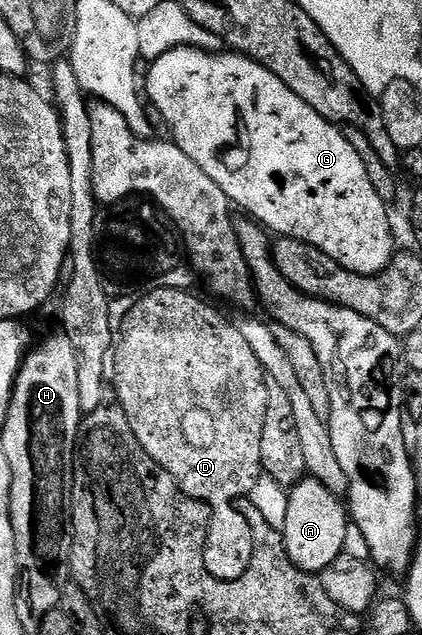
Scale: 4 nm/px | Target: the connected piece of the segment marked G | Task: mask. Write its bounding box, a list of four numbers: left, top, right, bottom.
[147,48,394,276]

